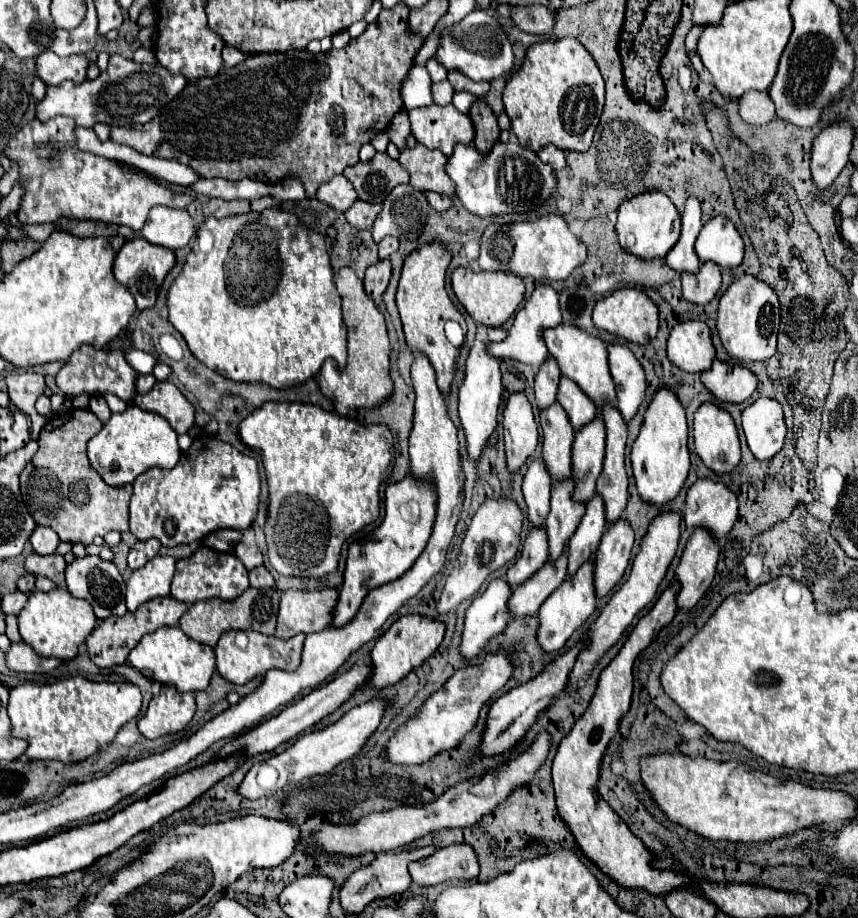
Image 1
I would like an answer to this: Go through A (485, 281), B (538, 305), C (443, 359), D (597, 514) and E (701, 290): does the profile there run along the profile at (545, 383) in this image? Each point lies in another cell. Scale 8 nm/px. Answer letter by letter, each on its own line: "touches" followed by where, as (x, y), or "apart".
A: apart
B: touches (541, 364)
C: apart
D: apart
E: apart

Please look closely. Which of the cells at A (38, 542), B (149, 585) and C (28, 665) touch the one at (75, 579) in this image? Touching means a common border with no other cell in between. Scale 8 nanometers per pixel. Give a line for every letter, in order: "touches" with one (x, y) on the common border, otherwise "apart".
A: apart
B: touches (125, 594)
C: apart

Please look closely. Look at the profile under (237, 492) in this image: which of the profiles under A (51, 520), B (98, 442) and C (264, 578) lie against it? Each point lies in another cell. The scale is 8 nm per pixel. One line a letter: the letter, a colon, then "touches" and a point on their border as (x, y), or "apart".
A: touches (128, 507)
B: touches (157, 467)
C: apart

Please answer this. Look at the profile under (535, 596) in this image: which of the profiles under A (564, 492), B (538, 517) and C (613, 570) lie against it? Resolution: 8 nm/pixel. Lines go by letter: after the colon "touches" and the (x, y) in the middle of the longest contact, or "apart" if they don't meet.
A: touches (558, 559)
B: apart
C: apart

